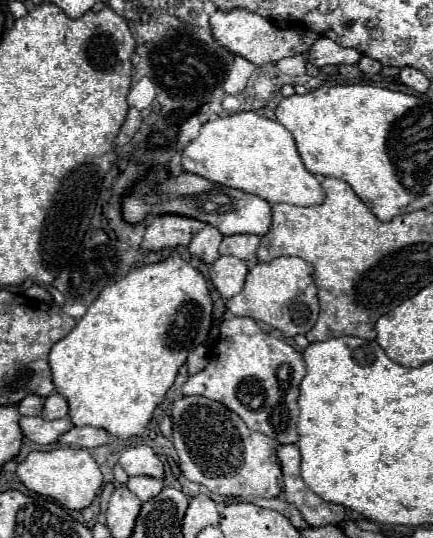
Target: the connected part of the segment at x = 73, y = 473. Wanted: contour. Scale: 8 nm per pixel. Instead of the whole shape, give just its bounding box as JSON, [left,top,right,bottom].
[17,447,103,509]

